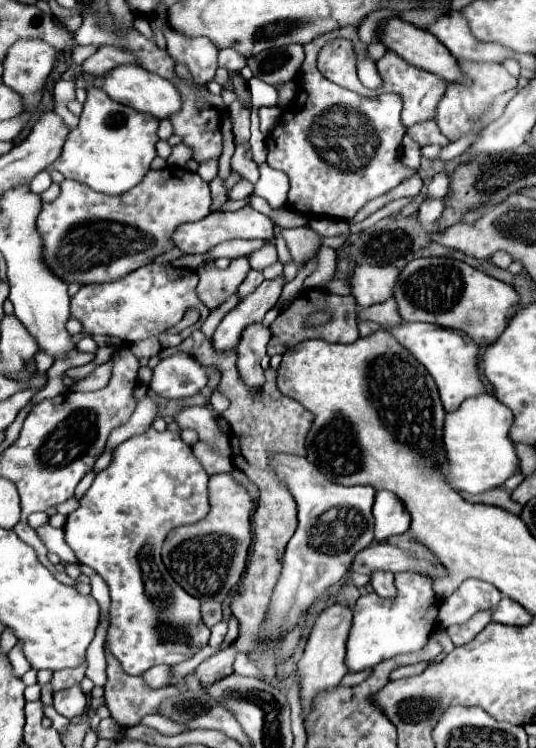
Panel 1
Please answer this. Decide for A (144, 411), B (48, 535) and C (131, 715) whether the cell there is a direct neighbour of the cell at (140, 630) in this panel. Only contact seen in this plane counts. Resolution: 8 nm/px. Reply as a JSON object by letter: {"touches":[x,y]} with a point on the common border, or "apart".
{"A":{"touches":[131,436]},"B":{"touches":[69,546]},"C":{"touches":[121,666]}}

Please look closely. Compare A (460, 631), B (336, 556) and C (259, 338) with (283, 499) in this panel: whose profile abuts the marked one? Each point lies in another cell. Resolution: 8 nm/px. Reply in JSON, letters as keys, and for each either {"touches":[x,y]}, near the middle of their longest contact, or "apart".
{"A":"apart","B":{"touches":[290,537]},"C":{"touches":[242,377]}}

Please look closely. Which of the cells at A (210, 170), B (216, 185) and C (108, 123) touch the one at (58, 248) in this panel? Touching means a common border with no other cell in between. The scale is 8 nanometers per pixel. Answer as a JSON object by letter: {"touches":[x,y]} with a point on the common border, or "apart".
{"A":{"touches":[202,178]},"B":{"touches":[210,197]},"C":{"touches":[103,192]}}

